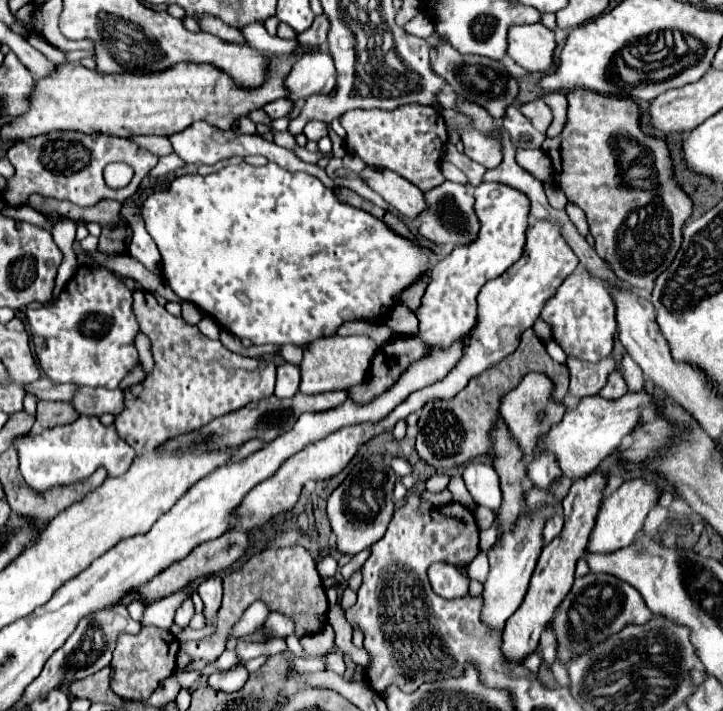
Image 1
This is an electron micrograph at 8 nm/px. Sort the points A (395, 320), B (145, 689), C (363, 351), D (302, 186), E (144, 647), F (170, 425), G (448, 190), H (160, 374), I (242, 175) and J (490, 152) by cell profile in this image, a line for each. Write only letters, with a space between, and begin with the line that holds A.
A
B E
C
D I
F H
G
J

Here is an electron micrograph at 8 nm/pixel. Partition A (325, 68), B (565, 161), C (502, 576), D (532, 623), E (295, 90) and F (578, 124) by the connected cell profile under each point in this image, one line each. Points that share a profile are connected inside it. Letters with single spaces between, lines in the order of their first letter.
A E
B F
C
D

